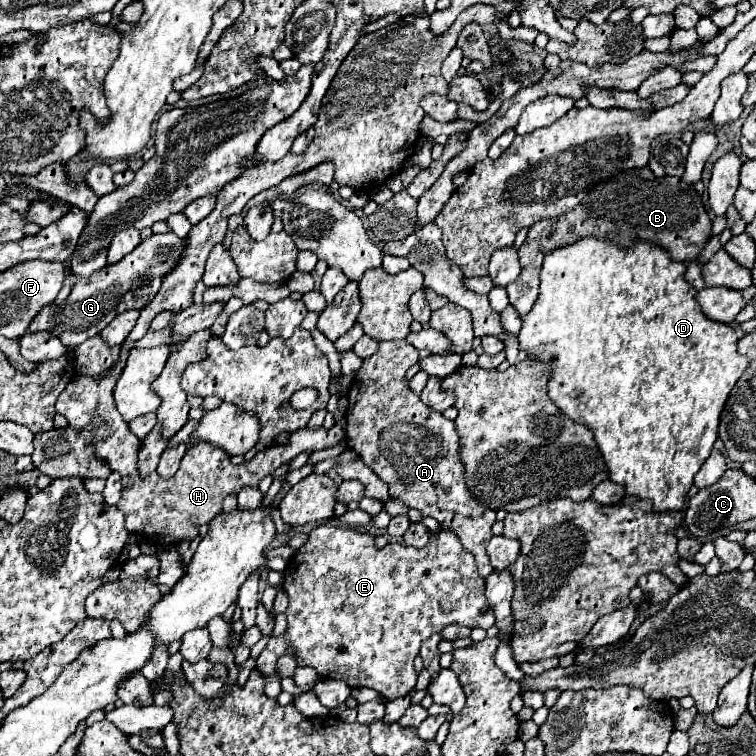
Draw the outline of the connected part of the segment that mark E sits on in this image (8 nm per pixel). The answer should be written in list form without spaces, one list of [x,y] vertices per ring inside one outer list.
[[[318,526],[310,532],[308,542],[290,558],[286,570],[284,570],[284,582],[282,588],[288,594],[288,608],[286,608],[286,632],[282,636],[274,636],[268,640],[266,648],[262,650],[262,654],[256,658],[256,668],[266,676],[266,678],[274,678],[278,676],[276,664],[278,658],[286,656],[288,650],[294,650],[294,660],[298,662],[298,666],[312,666],[322,678],[332,678],[332,680],[344,680],[350,688],[372,688],[376,692],[380,692],[386,700],[398,698],[398,696],[406,696],[414,684],[416,684],[416,672],[414,672],[414,658],[418,656],[420,644],[424,640],[430,638],[430,634],[436,634],[442,626],[448,626],[452,622],[458,622],[462,626],[468,628],[490,628],[494,626],[494,612],[490,610],[486,598],[484,598],[484,578],[478,576],[478,570],[474,566],[474,556],[470,552],[466,552],[458,540],[458,536],[452,530],[440,528],[436,534],[430,536],[430,542],[424,548],[412,548],[412,546],[402,546],[402,544],[386,544],[384,548],[376,548],[374,546],[374,536],[368,532],[358,532],[358,530],[350,530],[344,526]]]

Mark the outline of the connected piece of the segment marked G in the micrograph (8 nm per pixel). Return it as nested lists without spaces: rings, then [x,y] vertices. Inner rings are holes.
[[[174,232],[166,234],[152,234],[146,240],[142,240],[134,252],[124,256],[116,264],[108,264],[102,270],[94,272],[92,276],[80,276],[76,278],[70,296],[60,306],[46,306],[38,318],[28,326],[28,332],[48,330],[54,336],[58,336],[66,346],[78,346],[84,340],[96,336],[102,328],[108,326],[116,318],[116,306],[120,298],[128,292],[132,280],[136,278],[164,278],[182,258],[186,250],[186,238],[178,238]]]

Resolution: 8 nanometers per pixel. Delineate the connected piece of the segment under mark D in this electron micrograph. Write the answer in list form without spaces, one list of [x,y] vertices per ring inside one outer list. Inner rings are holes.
[[[584,238],[578,240],[578,244],[570,244],[566,248],[558,248],[550,252],[544,258],[544,266],[540,272],[540,294],[536,304],[532,306],[530,314],[522,318],[522,330],[520,330],[520,350],[528,354],[532,360],[540,360],[546,366],[550,366],[550,378],[548,378],[548,398],[564,412],[578,410],[578,414],[572,418],[574,422],[580,422],[588,426],[594,432],[594,440],[602,452],[602,458],[608,468],[608,478],[614,484],[624,484],[626,496],[636,498],[650,498],[654,512],[672,512],[682,510],[688,490],[694,484],[694,474],[700,470],[704,460],[710,456],[712,446],[718,438],[718,422],[724,408],[726,398],[730,396],[734,384],[748,368],[748,358],[736,354],[736,342],[738,336],[728,324],[718,324],[710,318],[706,318],[694,300],[696,288],[692,288],[684,280],[684,262],[674,262],[670,256],[648,242],[638,242],[632,248],[616,248],[612,242],[596,240],[596,238]]]

